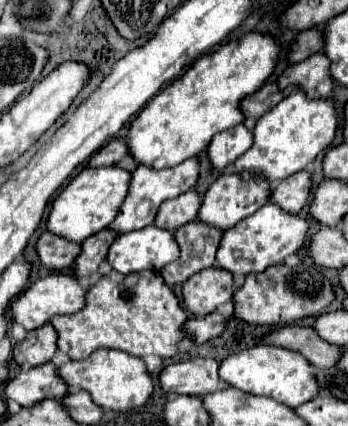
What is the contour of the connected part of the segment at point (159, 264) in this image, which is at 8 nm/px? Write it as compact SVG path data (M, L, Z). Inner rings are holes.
M153 224L141 230L119 234L107 254L113 270L125 276L137 270L161 270L177 258L179 246L173 232Z

